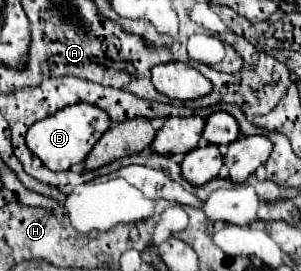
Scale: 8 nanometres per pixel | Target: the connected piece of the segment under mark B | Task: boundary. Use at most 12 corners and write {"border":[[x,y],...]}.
{"border":[[87,103],[33,123],[29,151],[51,171],[83,161],[111,127]]}

